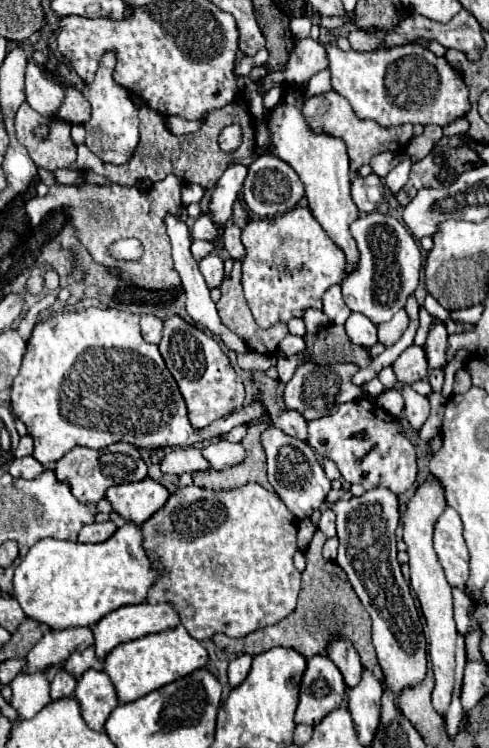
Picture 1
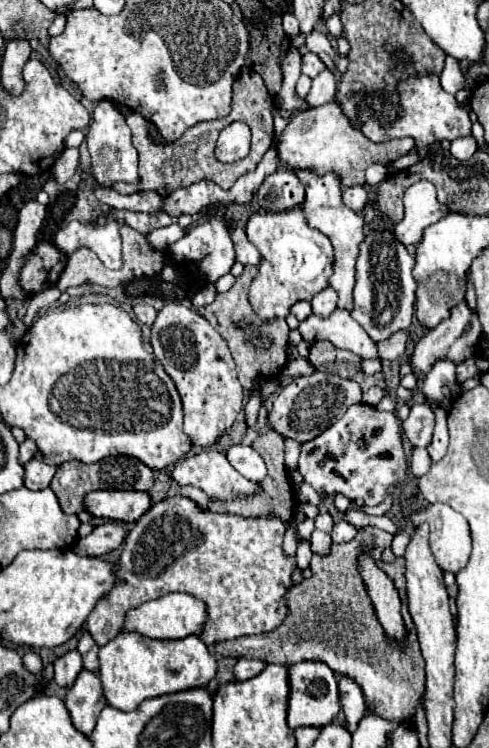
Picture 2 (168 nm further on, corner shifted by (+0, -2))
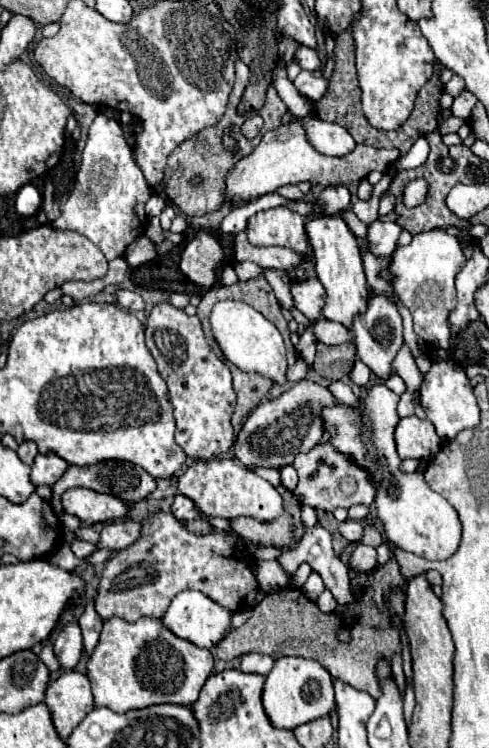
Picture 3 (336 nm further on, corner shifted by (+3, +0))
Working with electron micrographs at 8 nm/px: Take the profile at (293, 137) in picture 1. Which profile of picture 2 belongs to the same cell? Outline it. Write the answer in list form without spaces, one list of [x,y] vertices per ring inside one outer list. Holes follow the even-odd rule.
[[[292,169],[298,179],[306,185],[306,199],[302,203],[302,211],[310,227],[322,231],[334,245],[334,275],[330,277],[330,287],[338,291],[338,307],[350,311],[352,309],[352,289],[356,283],[354,263],[358,257],[358,245],[364,241],[364,219],[360,213],[348,209],[342,201],[342,181],[338,173],[328,171],[324,175],[314,173],[314,169]]]

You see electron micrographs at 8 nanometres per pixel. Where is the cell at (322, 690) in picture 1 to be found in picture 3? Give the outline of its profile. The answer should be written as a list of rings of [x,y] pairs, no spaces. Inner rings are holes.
[[[281,657],[265,679],[263,685],[263,707],[271,725],[277,729],[295,729],[313,719],[325,717],[335,711],[333,679],[313,659],[303,657]]]

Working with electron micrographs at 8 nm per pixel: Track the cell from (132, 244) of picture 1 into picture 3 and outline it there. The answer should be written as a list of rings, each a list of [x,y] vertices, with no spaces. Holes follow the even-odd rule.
[[[99,113],[89,127],[81,169],[71,197],[59,207],[61,217],[55,221],[55,227],[85,235],[101,249],[107,261],[113,261],[125,253],[125,247],[131,241],[143,235],[147,223],[145,203],[149,195],[151,189],[131,157],[131,147],[127,145],[119,123]]]

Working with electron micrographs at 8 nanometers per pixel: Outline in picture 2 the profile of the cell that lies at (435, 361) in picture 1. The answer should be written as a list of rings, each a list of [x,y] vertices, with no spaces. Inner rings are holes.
[[[438,359],[432,371],[424,379],[422,393],[426,401],[438,401],[448,393],[460,393],[460,385],[456,383],[456,365],[446,359]]]

